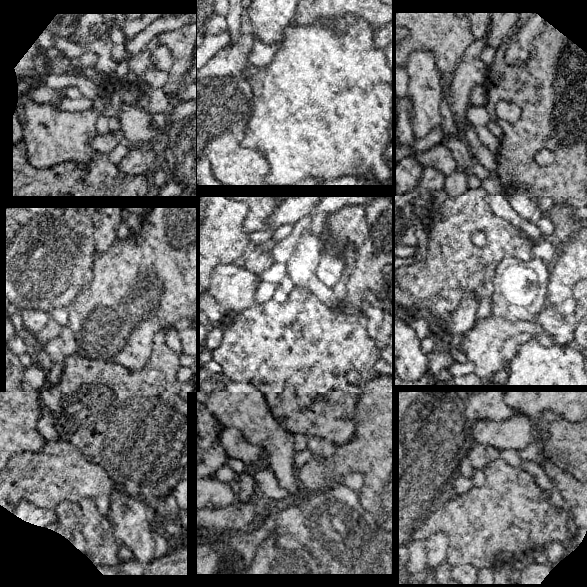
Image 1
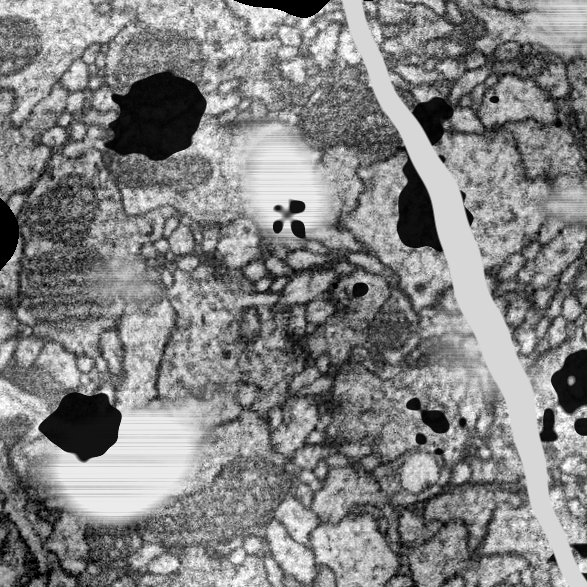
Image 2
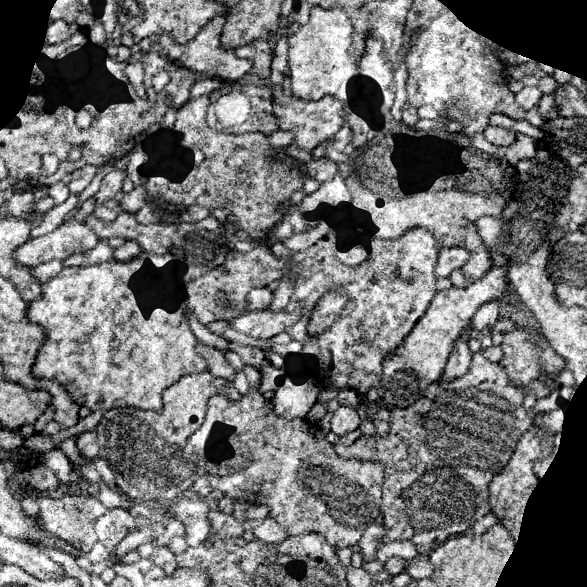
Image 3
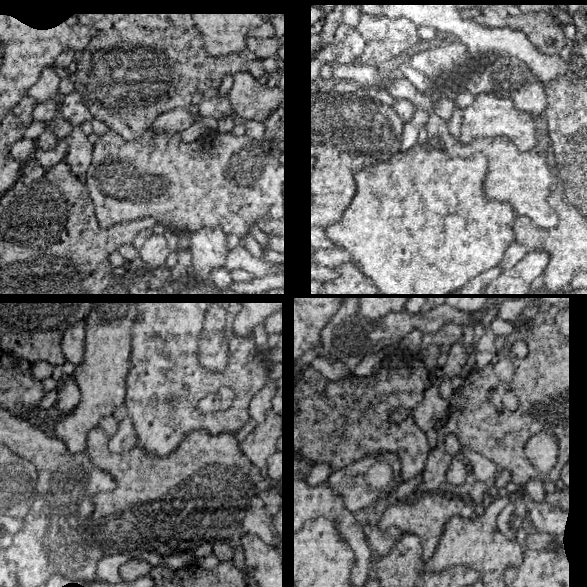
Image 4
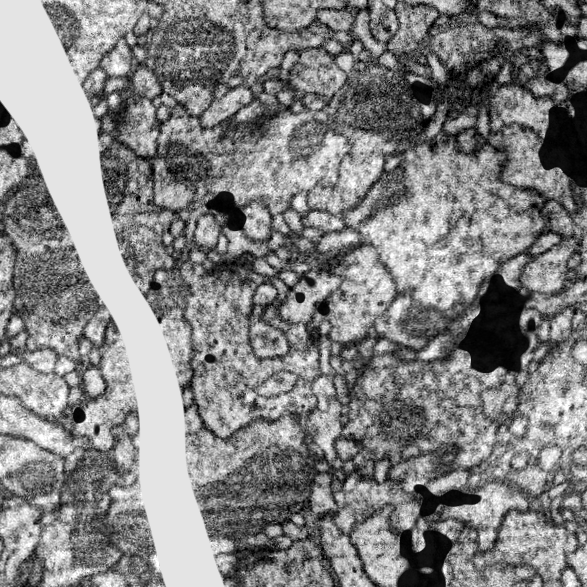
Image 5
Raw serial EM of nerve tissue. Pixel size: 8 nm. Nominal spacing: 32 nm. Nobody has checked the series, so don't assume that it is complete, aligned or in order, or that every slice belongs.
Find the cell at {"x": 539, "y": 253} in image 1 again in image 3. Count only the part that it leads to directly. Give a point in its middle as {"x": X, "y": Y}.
{"x": 198, "y": 89}

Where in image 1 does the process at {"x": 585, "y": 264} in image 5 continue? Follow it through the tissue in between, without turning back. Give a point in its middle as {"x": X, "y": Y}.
{"x": 436, "y": 27}

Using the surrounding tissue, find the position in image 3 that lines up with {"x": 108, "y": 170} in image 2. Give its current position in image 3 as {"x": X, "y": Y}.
{"x": 382, "y": 516}

